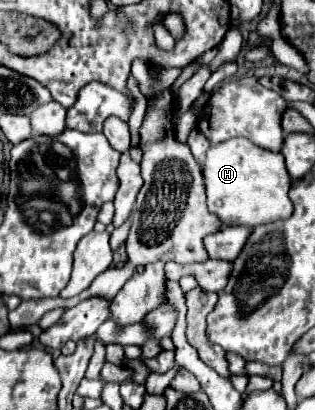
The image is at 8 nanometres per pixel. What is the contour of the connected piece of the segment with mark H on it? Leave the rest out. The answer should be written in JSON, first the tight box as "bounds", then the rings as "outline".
{"bounds":[204,138,294,228],"outline":[[[232,138],[212,146],[206,154],[204,178],[208,210],[218,214],[224,224],[254,228],[288,218],[294,212],[294,206],[288,198],[292,178],[286,170],[284,156],[280,152],[254,146],[252,142],[246,142],[246,138]]]}

